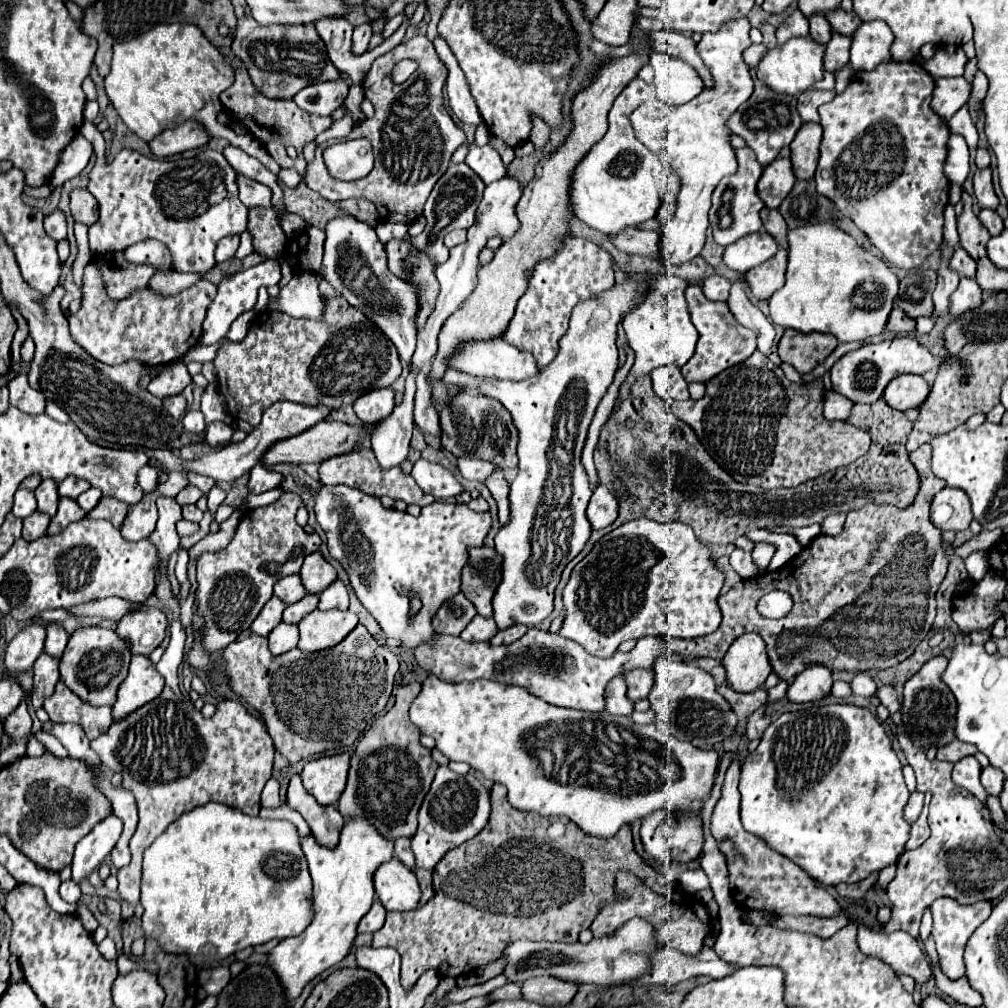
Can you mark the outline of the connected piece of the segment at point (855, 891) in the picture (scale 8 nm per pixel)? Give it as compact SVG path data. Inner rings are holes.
M872 873L868 879L860 881L860 883L852 883L852 885L846 885L846 883L840 883L836 885L836 891L840 897L846 897L846 899L862 899L866 895L866 891L876 883L878 879L878 873Z

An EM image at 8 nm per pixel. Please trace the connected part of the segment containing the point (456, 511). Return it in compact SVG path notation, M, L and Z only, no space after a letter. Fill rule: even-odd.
M320 485L314 495L314 515L318 525L326 533L330 555L346 569L360 603L372 613L372 617L380 623L382 631L388 637L400 639L402 647L410 651L414 651L418 645L434 635L430 619L446 599L454 597L460 591L460 571L466 565L468 547L480 547L486 533L490 531L490 513L476 513L468 509L468 505L434 501L422 507L420 517L412 517L406 511L386 509L382 507L380 499L364 495L360 489L352 489L346 485ZM396 583L416 591L416 595L422 599L422 609L416 617L408 619L410 599L398 595Z

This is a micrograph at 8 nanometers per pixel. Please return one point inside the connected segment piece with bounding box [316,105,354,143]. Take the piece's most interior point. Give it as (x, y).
(341, 128)

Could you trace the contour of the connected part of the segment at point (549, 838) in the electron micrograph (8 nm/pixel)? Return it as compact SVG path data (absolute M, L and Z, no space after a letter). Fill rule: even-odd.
M502 783L492 787L490 801L492 815L484 831L452 849L436 865L434 897L424 907L414 909L414 913L388 913L384 927L374 933L372 947L394 947L402 955L402 987L406 989L412 987L412 983L416 983L418 977L428 969L436 969L440 975L448 977L470 975L480 965L496 961L504 947L516 939L576 943L580 931L590 927L598 909L608 905L614 897L616 871L632 871L652 891L662 895L668 895L674 889L674 881L646 865L644 859L634 851L630 825L622 827L618 835L610 839L590 837L566 817L542 817L538 813L514 809L506 799L506 787Z

